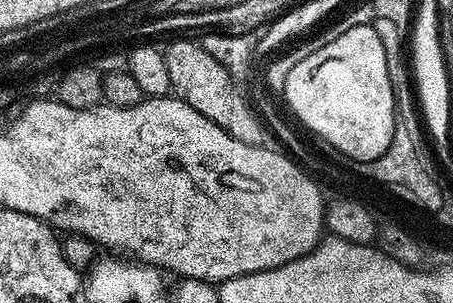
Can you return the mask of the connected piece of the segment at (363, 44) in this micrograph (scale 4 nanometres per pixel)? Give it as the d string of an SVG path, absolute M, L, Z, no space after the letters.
M352 24L343 36L338 36L306 59L299 59L295 68L286 76L284 100L289 101L293 114L306 126L310 135L323 139L339 152L355 161L375 161L387 152L392 142L395 121L395 86L389 77L390 62L383 52L383 40L379 40L376 25Z

